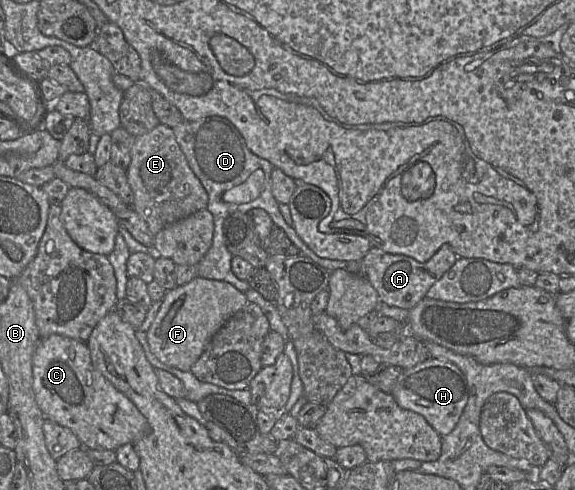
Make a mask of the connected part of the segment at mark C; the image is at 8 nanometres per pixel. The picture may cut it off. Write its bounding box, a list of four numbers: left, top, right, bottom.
[33,334,149,450]

